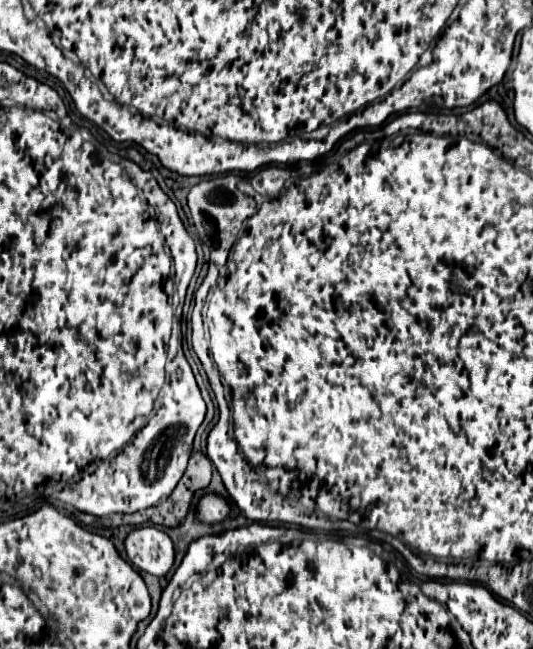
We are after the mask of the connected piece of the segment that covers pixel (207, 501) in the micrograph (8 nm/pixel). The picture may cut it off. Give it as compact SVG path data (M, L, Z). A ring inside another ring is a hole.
M206 495L198 505L198 519L204 523L218 523L230 513L230 503L220 495Z

